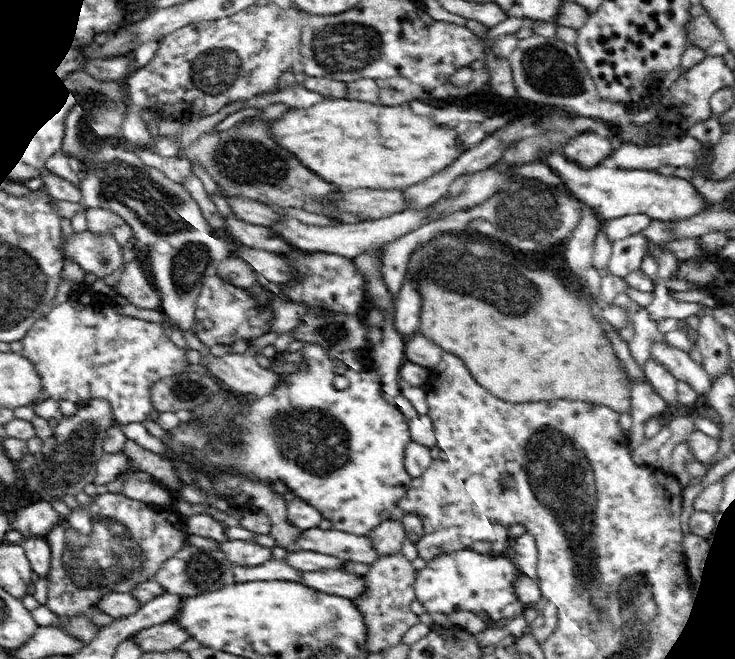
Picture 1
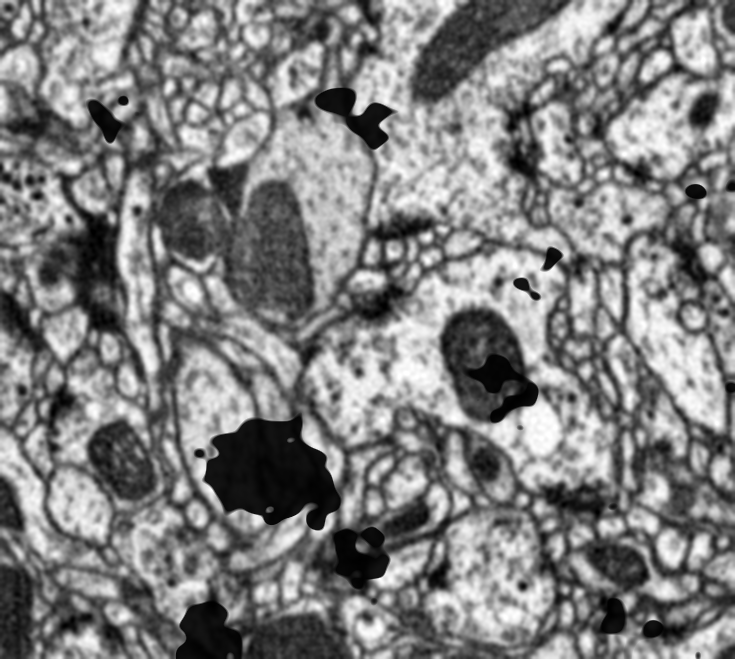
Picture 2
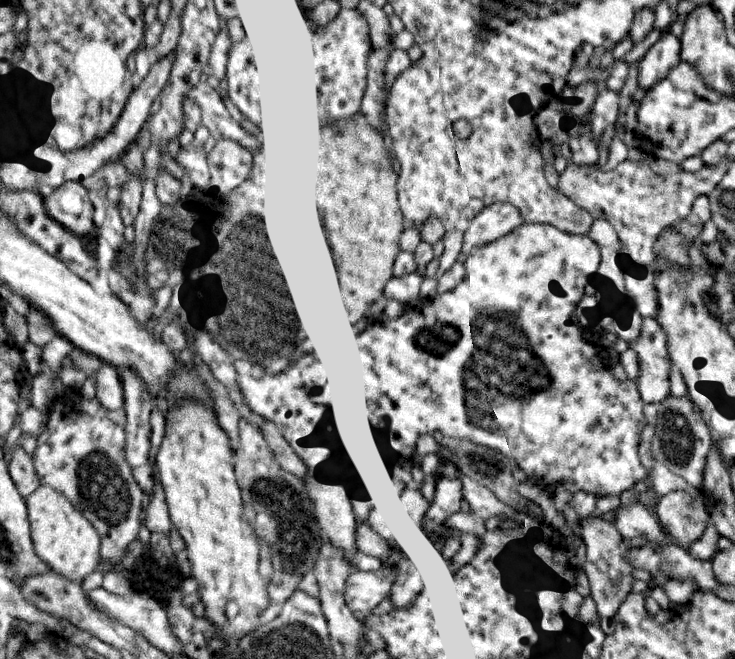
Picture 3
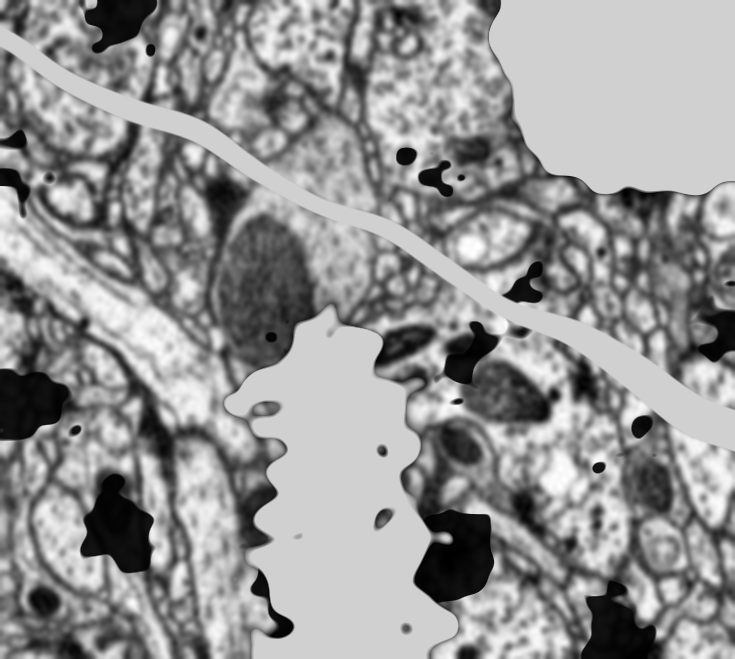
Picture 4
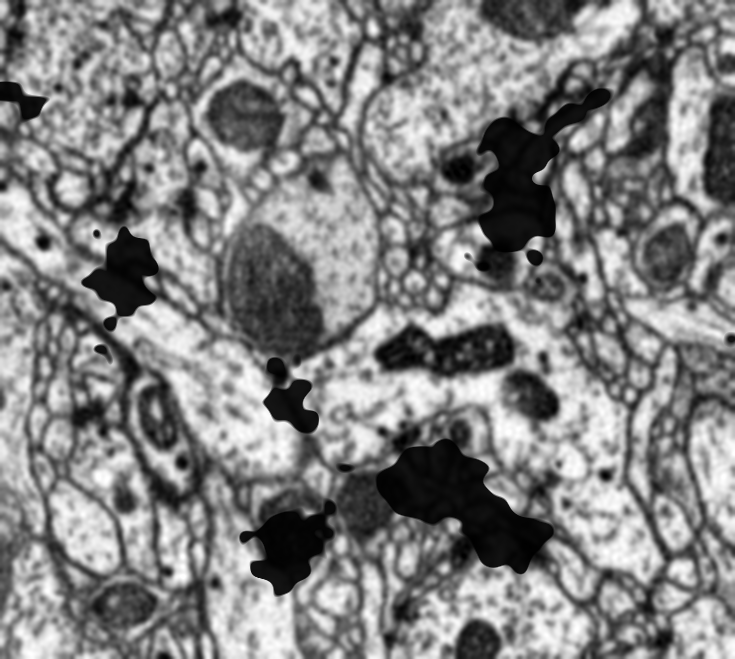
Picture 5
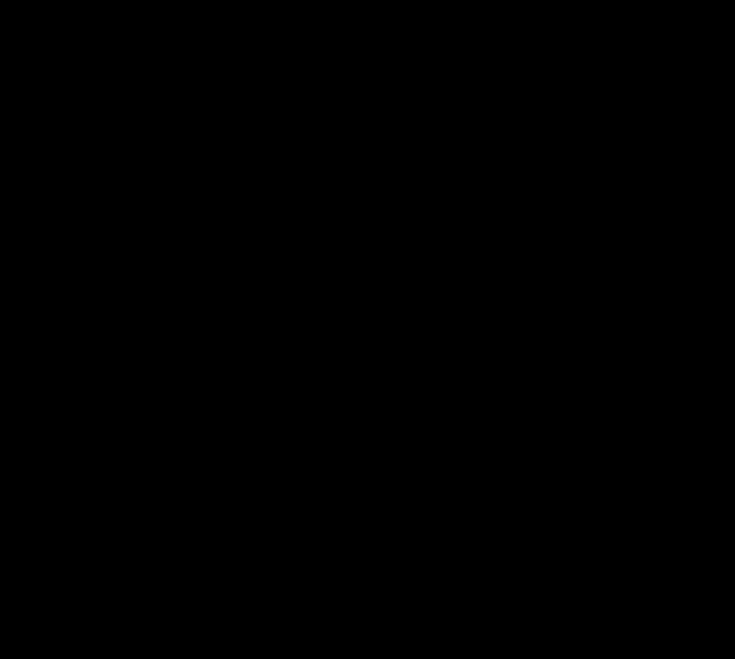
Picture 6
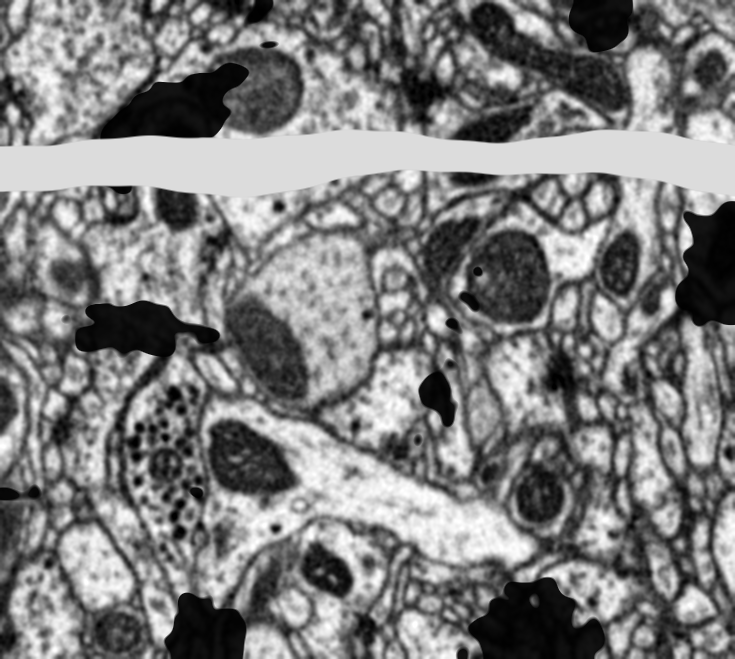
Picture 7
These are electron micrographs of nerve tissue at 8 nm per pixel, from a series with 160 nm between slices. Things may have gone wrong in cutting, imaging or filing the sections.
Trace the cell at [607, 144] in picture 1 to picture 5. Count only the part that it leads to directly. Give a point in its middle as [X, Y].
[75, 191]

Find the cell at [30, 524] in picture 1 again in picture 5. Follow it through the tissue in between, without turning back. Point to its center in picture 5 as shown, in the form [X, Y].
[670, 524]

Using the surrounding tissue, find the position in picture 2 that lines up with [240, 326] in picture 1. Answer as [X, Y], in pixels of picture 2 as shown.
[413, 459]

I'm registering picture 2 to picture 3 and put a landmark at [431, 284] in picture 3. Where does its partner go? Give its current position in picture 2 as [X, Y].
[411, 275]

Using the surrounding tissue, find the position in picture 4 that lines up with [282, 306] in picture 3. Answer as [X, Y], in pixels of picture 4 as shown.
[297, 294]

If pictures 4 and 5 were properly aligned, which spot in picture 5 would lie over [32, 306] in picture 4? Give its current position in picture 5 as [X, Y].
[35, 300]

